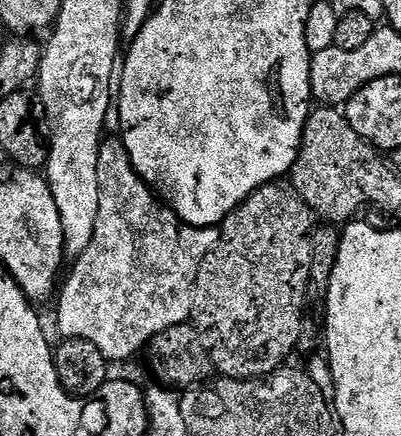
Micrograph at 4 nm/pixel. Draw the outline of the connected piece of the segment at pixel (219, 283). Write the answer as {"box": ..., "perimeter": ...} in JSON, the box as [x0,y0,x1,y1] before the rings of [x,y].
{"box":[192,182,316,380],"perimeter":[[[275,182],[266,184],[262,188],[257,188],[251,196],[243,202],[239,208],[227,214],[226,219],[220,225],[218,241],[216,246],[204,258],[200,270],[196,274],[196,286],[194,287],[194,311],[192,313],[192,323],[196,331],[200,334],[200,342],[204,342],[204,350],[214,363],[214,371],[219,377],[231,380],[256,380],[265,378],[271,372],[278,371],[287,363],[286,360],[294,352],[294,347],[298,344],[298,339],[302,336],[302,315],[306,312],[306,291],[310,288],[312,277],[310,267],[313,264],[313,235],[316,231],[316,220],[312,215],[309,206],[300,198],[300,194],[289,182]]]}

